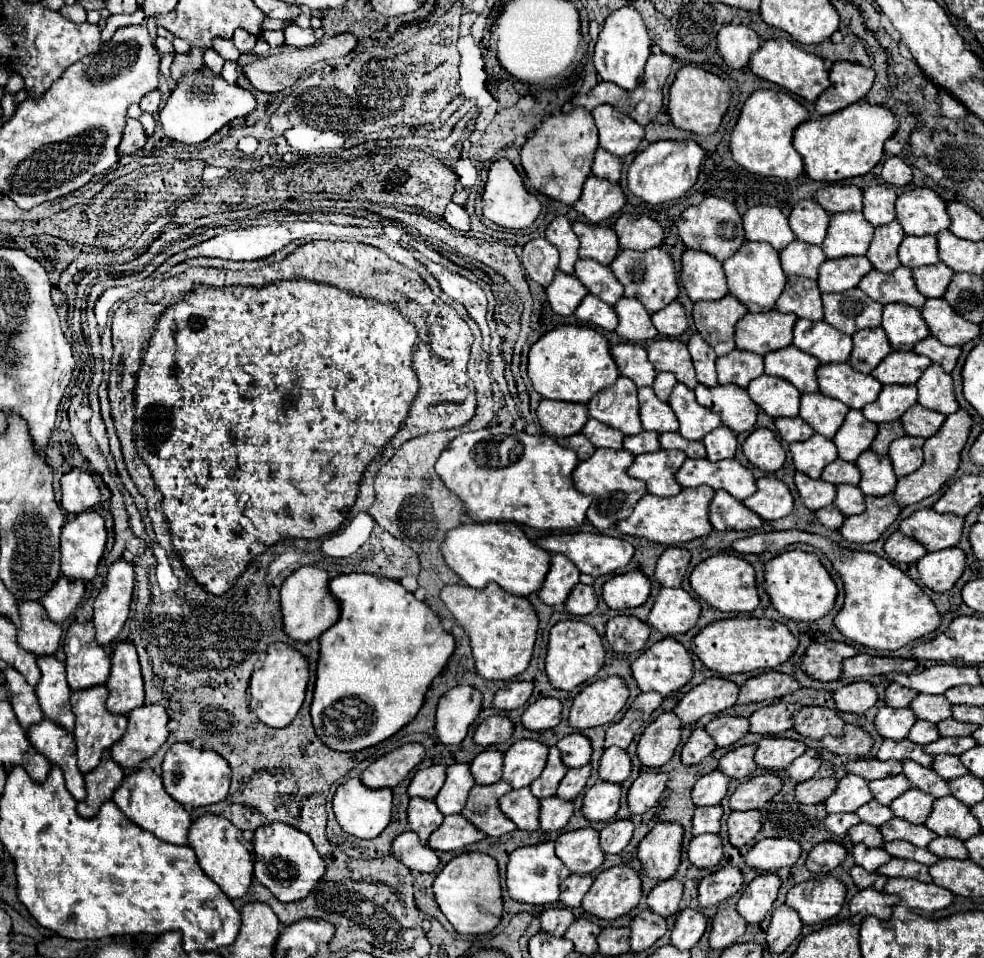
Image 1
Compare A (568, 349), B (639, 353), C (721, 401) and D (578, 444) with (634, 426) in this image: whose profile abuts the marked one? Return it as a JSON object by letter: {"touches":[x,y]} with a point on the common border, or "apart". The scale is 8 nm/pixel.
{"A":{"touches":[603,388]},"B":{"touches":[630,379]},"C":"apart","D":"apart"}

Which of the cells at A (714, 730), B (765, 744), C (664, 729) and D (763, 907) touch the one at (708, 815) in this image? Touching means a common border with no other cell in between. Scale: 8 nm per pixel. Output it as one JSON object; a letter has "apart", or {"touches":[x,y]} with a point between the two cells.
{"A":"apart","B":"apart","C":"apart","D":"apart"}

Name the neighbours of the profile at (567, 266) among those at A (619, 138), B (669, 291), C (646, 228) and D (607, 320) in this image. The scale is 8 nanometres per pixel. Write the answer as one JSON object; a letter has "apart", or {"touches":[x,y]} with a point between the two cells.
{"A":"apart","B":"apart","C":"apart","D":"apart"}

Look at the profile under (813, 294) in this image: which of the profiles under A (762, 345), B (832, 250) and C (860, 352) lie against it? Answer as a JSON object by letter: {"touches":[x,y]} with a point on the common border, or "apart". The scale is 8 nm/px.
{"A":{"touches":[787,312]},"B":"apart","C":"apart"}

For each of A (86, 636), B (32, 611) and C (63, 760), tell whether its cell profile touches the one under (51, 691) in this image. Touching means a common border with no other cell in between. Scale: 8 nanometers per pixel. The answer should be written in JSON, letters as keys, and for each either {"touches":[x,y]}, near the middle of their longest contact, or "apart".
{"A":{"touches":[66,677]},"B":{"touches":[45,656]},"C":{"touches":[58,724]}}

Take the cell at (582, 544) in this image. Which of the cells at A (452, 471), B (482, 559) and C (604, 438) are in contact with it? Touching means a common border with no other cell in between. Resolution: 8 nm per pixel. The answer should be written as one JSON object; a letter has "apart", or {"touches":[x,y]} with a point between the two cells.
{"A":{"touches":[557,531]},"B":{"touches":[542,548]},"C":"apart"}

